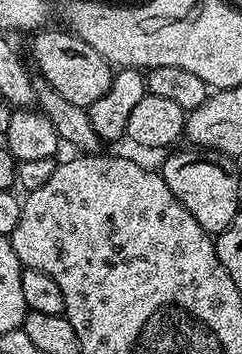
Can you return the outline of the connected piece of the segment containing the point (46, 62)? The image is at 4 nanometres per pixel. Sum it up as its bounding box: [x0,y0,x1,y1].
[32,27,114,107]

